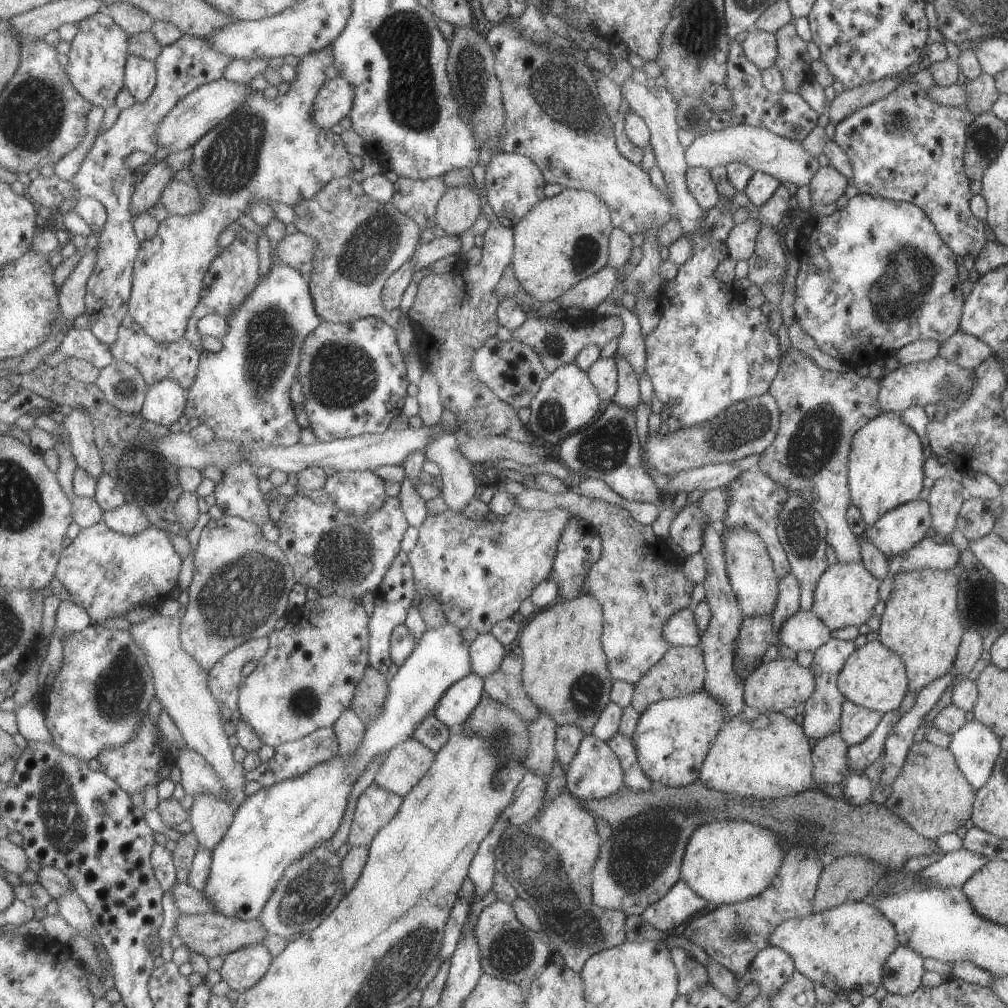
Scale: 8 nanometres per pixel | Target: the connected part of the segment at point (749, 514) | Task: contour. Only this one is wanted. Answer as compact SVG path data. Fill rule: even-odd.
M759 468L755 471L744 470L739 475L738 480L734 480L727 487L731 488L731 491L729 506L723 521L723 533L736 526L742 526L756 532L766 546L777 578L784 577L785 574L790 572L790 566L785 551L778 541L775 528L778 521L778 512L781 510L781 504L786 499L788 490L765 476Z

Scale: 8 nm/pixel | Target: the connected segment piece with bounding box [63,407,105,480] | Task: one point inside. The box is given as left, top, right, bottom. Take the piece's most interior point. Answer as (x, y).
(78, 423)

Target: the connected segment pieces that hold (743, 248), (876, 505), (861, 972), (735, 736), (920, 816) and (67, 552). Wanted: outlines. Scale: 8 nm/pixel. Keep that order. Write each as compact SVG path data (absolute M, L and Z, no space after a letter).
M748 218L740 224L733 225L726 238L728 256L736 261L747 261L754 253L760 226L755 218Z
M884 411L872 418L853 435L848 452L847 480L850 502L859 509L862 521L872 525L882 514L896 506L917 499L922 488L923 452L919 437L909 428L895 411Z
M867 900L783 921L770 932L768 941L789 954L795 971L843 996L853 990L862 996L872 996L880 985L887 957L898 945L891 921Z
M745 706L739 714L736 714L731 720L725 721L718 730L713 744L709 747L701 763L698 779L707 788L757 802L805 792L815 788L812 779L812 749L807 740L802 726L786 718L783 714Z
M927 739L911 744L901 772L890 787L891 793L883 806L917 834L932 841L940 834L955 832L973 812L975 792L959 770L954 754Z
M104 520L90 527L82 528L72 543L63 549L56 578L61 582L71 600L81 605L90 614L94 625L101 625L109 618L122 618L127 612L147 606L158 611L161 604L171 599L173 590L179 584L183 558L175 550L169 532L161 527L151 526L136 535L126 535L113 530Z

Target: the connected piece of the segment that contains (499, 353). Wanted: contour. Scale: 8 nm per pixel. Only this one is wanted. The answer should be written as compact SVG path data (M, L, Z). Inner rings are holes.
M496 336L487 337L480 348L476 350L471 367L476 377L484 385L487 385L487 388L500 401L506 402L515 410L530 405L531 399L539 390L541 382L548 375L540 358L532 348L519 341L514 341L512 338L508 341L501 341Z

